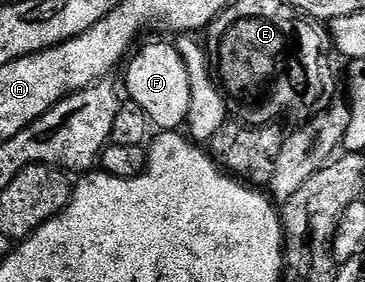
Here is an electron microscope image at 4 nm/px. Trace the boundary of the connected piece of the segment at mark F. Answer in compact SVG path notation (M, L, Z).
M172 43L149 44L137 57L135 56L128 61L129 69L125 72L125 88L129 91L128 99L142 108L148 116L150 125L157 127L158 124L158 129L161 130L180 129L180 124L182 127L189 119L189 107L191 106L191 88L190 83L187 82L187 66L183 58Z

